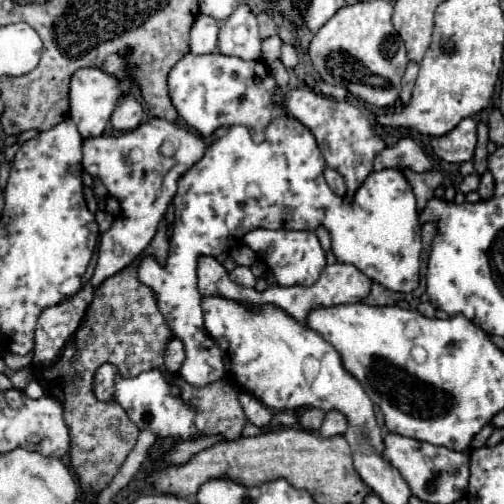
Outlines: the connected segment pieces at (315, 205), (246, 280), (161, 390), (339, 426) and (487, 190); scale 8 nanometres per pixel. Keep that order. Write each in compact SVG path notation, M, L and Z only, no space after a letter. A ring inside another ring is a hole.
M277 115L271 119L269 127L265 129L265 139L255 143L251 131L245 125L233 125L225 133L219 135L215 143L211 143L199 163L195 163L185 175L181 175L177 183L177 193L173 199L175 207L175 225L169 243L169 257L167 263L160 266L153 256L147 256L139 267L139 281L153 289L157 307L167 321L173 337L183 343L185 361L179 369L179 375L191 383L193 387L205 387L213 381L225 377L223 369L223 353L215 345L213 339L207 339L207 331L203 325L203 311L201 311L201 295L197 291L197 275L195 267L199 257L209 255L217 257L227 249L239 247L241 237L257 227L263 229L301 229L301 231L315 231L317 227L325 227L331 235L333 255L339 263L351 263L361 273L365 273L371 281L381 283L391 291L409 293L419 283L419 255L421 255L421 229L419 229L419 213L415 207L415 195L409 187L401 169L383 169L373 171L365 183L349 197L349 195L335 195L323 171L325 160L315 137L307 127L303 127L297 119Z
M235 267L231 271L231 279L243 287L253 287L255 285L255 275L251 273L249 267Z
M103 363L97 369L93 393L101 401L119 401L119 405L127 411L131 421L139 429L153 429L157 437L177 437L177 439L191 439L195 437L195 423L193 423L193 409L187 407L181 399L171 395L171 385L165 381L161 371L145 371L137 377L123 377L117 367L111 363Z
M329 411L323 419L323 425L319 433L323 437L333 437L333 435L343 435L347 431L347 419L339 411Z
M485 171L485 173L481 175L477 193L479 193L483 199L489 199L489 197L493 195L493 177L491 177L491 173L489 173L489 171Z

